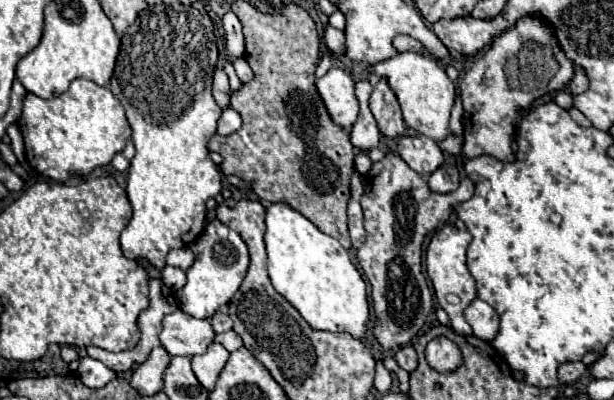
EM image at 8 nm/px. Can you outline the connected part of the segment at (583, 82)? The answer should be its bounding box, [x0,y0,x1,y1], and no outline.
[569,68,589,94]

